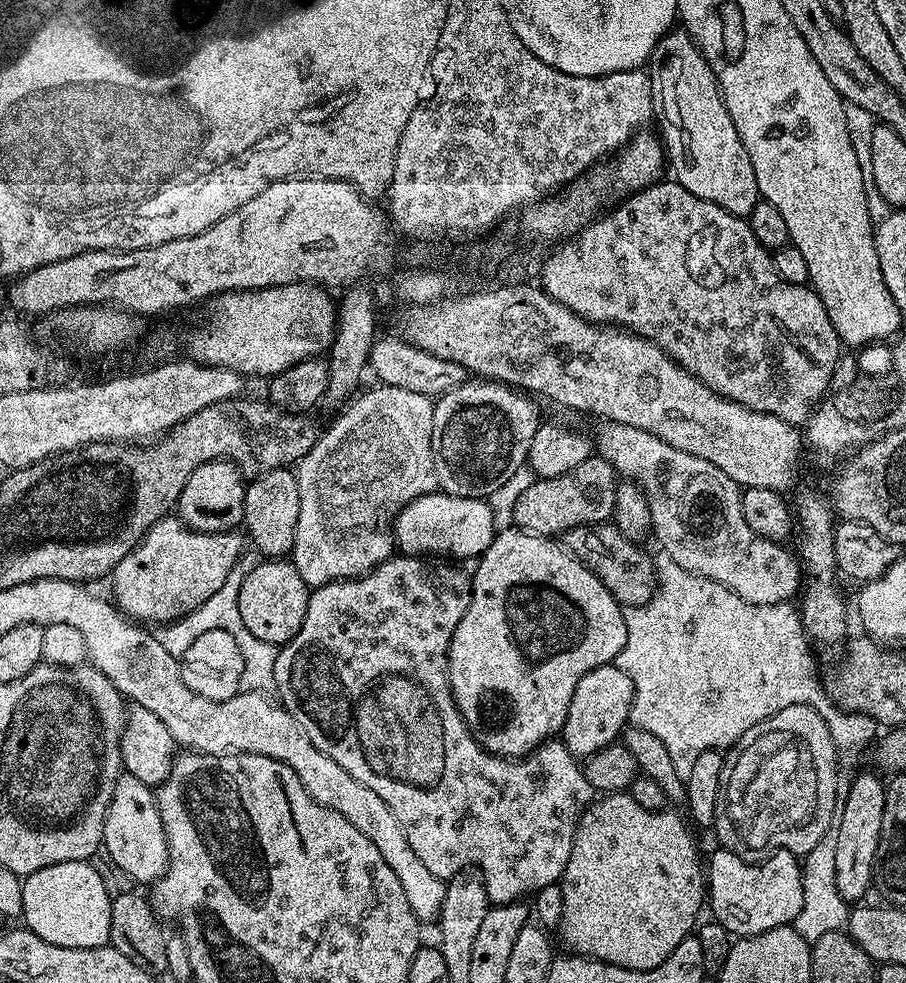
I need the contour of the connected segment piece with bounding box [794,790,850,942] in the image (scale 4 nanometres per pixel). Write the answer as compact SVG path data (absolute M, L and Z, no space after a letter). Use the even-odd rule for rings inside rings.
M839 791L834 798L834 814L830 818L830 826L826 826L826 834L802 858L802 910L798 910L794 926L802 938L809 942L822 938L822 934L839 932L848 923L850 911L849 901L838 894L838 878L834 878L834 849L838 842L838 822L842 818L842 806L846 806L847 791Z

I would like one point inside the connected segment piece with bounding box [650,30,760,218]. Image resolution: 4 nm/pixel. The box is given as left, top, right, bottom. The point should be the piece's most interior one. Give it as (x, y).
(701, 146)

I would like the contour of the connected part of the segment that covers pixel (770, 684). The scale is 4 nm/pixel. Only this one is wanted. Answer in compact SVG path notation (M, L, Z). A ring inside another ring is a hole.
M663 551L655 557L654 563L656 565L656 594L649 604L623 609L626 622L626 646L622 646L614 663L622 670L626 670L626 674L630 674L634 682L636 693L632 703L631 723L642 730L650 730L650 734L655 734L662 741L662 746L666 746L670 759L674 761L674 770L678 770L678 774L684 781L690 778L690 769L698 759L698 754L731 748L738 742L738 738L742 738L742 734L746 734L746 730L750 730L750 726L758 726L758 722L778 714L778 710L786 710L786 706L801 704L810 706L818 714L829 712L833 717L837 715L838 709L828 697L825 685L816 678L816 670L808 650L810 641L804 631L804 624L800 621L800 613L795 603L751 604L738 598L738 594L734 594L725 584L719 584L710 578L694 574L690 570L682 570L682 566L678 566L678 562L674 562L674 558L670 558L670 554Z

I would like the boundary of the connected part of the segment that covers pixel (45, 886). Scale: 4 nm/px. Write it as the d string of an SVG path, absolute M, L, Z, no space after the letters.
M86 860L58 862L23 877L23 923L38 938L54 942L54 946L97 948L110 941L110 910L112 896L95 868Z

